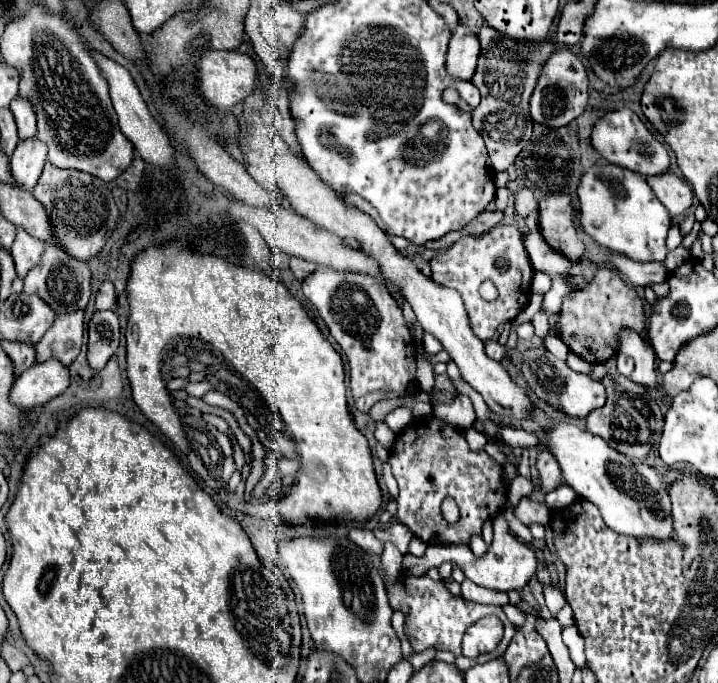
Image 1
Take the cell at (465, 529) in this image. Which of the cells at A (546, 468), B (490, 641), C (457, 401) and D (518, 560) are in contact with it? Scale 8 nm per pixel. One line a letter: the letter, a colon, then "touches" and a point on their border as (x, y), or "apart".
A: apart
B: apart
C: touches (447, 422)
D: touches (448, 544)

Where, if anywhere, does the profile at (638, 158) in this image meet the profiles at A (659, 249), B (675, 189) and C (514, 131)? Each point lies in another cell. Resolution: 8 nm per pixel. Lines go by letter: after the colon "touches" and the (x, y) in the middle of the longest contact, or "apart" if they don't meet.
A: touches (625, 168)
B: touches (657, 175)
C: apart

